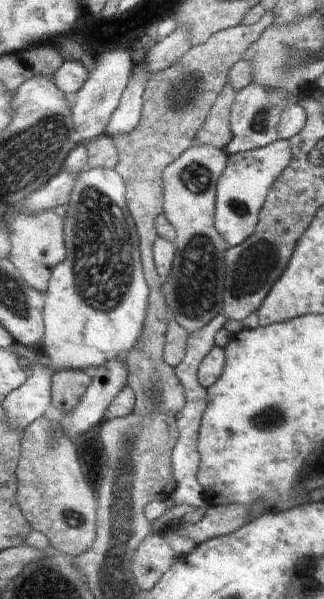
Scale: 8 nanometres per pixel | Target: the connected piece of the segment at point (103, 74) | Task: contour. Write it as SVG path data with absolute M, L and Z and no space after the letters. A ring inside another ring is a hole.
M127 48L112 49L95 57L95 64L89 71L88 79L81 86L81 90L72 97L73 124L83 143L105 135L105 128L107 128L113 112L119 106L123 91L131 80L136 62L137 60L131 58L131 50L127 50Z

